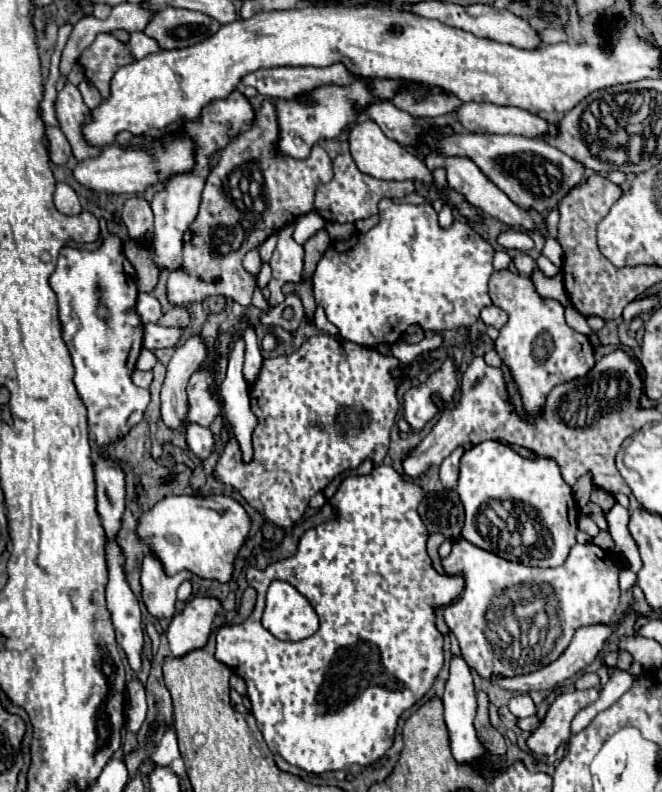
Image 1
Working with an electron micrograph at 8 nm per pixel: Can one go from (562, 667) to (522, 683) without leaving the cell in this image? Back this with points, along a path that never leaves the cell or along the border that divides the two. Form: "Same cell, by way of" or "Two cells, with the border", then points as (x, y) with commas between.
Same cell, by way of (526, 678)

